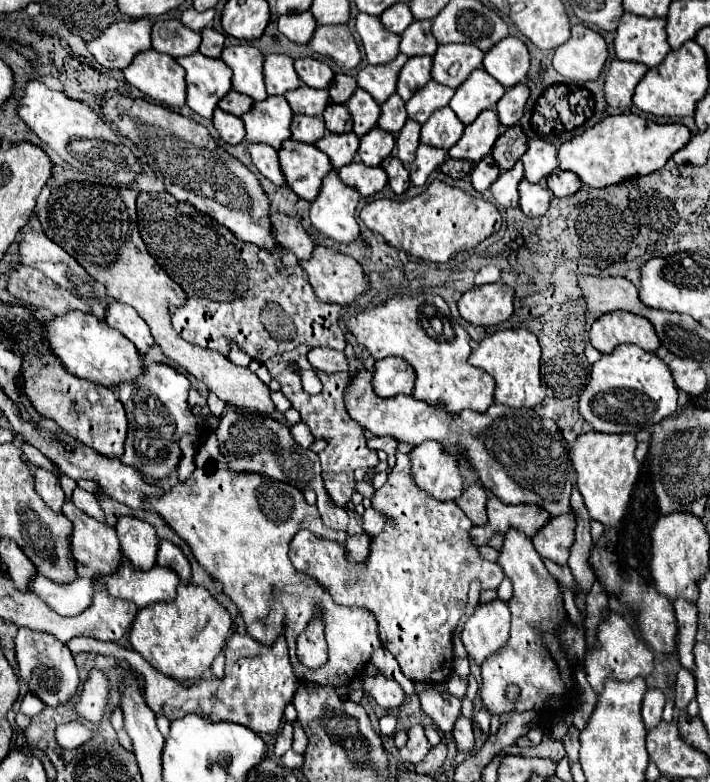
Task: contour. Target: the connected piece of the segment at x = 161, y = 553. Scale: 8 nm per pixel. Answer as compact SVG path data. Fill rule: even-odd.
M160 541L160 549L158 549L158 565L164 567L172 567L178 577L182 579L182 583L188 583L192 577L192 567L190 561L186 559L186 555L182 553L182 549L170 541Z

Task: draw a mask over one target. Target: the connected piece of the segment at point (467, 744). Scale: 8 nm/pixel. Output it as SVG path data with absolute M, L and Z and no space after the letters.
M460 715L460 717L456 719L456 725L454 725L452 735L454 735L456 745L458 745L460 751L472 751L472 747L474 747L472 721L470 721L466 715Z

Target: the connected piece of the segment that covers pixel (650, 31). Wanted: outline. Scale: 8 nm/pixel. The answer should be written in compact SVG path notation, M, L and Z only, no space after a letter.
M624 13L614 37L616 57L624 61L638 61L646 67L658 67L668 49L668 37L664 37L664 19L640 17Z

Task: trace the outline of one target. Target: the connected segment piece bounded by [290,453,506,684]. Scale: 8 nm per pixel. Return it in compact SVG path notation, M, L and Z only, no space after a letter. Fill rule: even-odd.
M396 453L396 459L396 467L388 473L386 485L382 489L376 489L372 495L372 509L390 517L390 523L386 523L380 535L372 537L370 553L364 563L352 565L352 561L348 561L344 545L340 545L338 541L316 537L314 533L308 533L308 529L300 529L294 535L290 543L290 561L298 571L308 573L324 589L328 589L336 603L368 609L378 621L382 647L394 655L402 673L408 679L414 682L442 683L452 673L452 633L458 619L464 615L470 583L480 581L482 591L498 589L500 581L506 575L498 563L490 563L480 557L478 547L472 543L470 537L470 529L474 525L464 515L464 511L454 501L440 503L430 493L420 491L420 487L412 481L412 461L406 453Z

